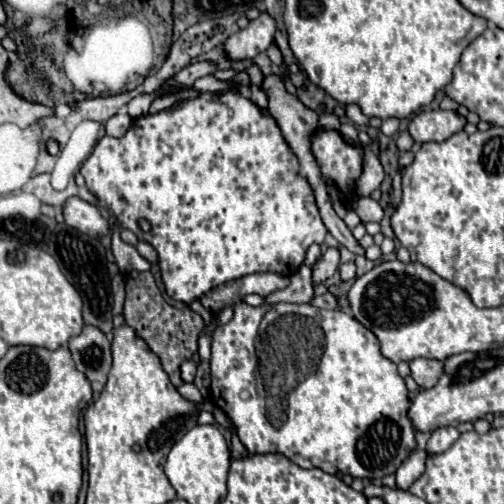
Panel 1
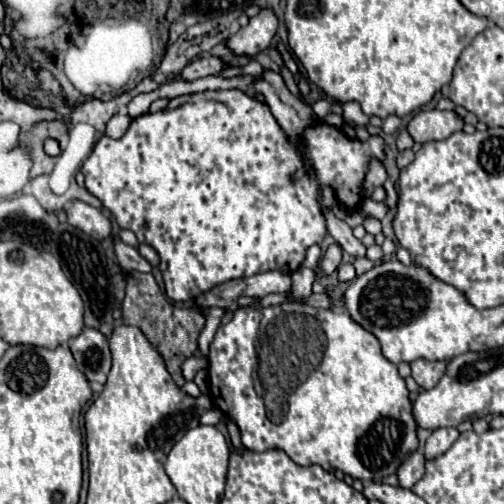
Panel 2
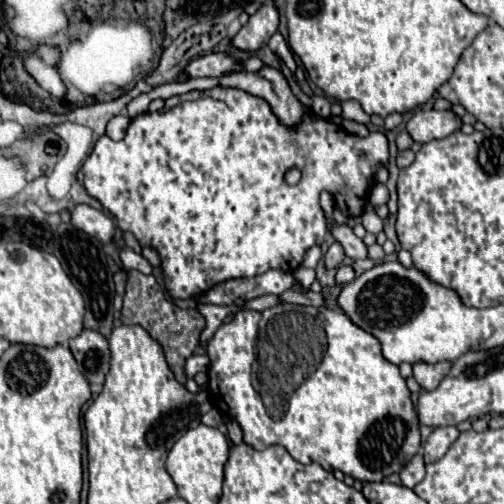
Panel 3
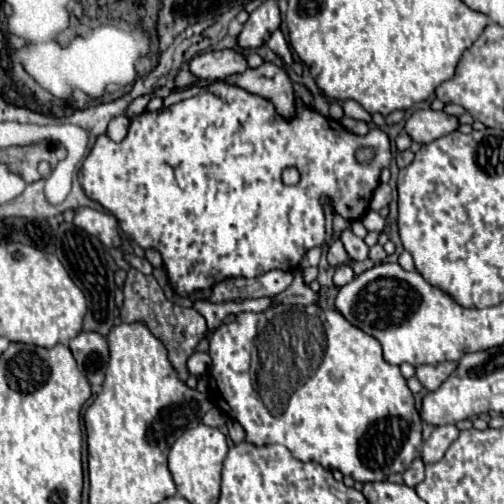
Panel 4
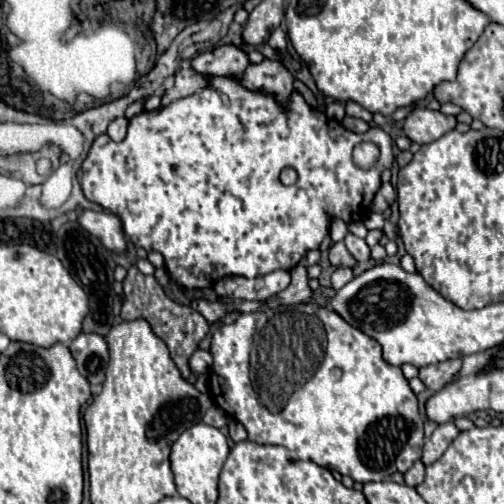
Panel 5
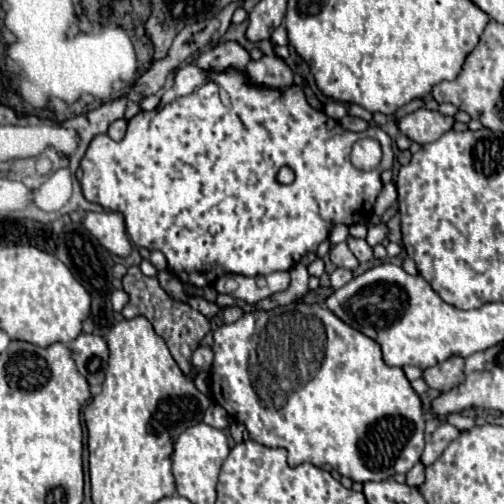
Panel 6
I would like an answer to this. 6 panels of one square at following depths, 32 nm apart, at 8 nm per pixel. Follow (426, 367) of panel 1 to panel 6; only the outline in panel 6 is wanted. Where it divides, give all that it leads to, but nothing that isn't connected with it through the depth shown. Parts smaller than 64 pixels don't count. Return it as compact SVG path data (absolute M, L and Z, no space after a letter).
M452 356L446 362L424 370L424 380L428 382L430 388L436 390L456 388L458 384L464 382L464 358Z

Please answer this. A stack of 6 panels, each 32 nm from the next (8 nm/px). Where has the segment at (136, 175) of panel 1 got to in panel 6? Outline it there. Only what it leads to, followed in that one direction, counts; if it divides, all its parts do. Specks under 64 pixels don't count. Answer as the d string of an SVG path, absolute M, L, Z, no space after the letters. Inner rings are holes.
M206 72L204 82L198 86L198 80L192 80L192 92L188 96L180 96L174 102L166 104L164 108L156 108L152 112L138 112L130 122L128 122L128 130L126 136L120 142L110 140L108 134L98 134L94 136L94 140L90 142L84 158L80 160L80 166L84 170L84 176L80 180L82 184L82 192L86 196L86 200L96 202L100 206L104 206L106 210L112 212L120 212L124 214L126 220L126 232L132 240L132 244L136 246L144 246L148 250L160 250L166 260L168 260L168 268L182 280L182 282L190 282L194 286L208 286L212 280L216 280L222 274L244 274L244 276L256 276L256 274L272 274L276 270L290 270L304 254L316 252L318 244L324 242L328 238L328 226L320 216L320 208L318 204L346 204L346 226L352 224L366 224L372 218L372 208L374 208L374 200L382 188L382 180L380 174L384 170L392 168L394 162L394 154L392 154L392 140L388 140L388 134L378 128L378 126L370 126L366 132L348 132L344 130L336 120L328 117L322 110L314 110L308 102L306 96L302 92L300 86L292 84L292 88L288 88L288 92L276 92L276 88L252 88L252 84L248 84L248 76L238 78L236 88L228 88L228 90L220 90L220 84L216 84L216 78L212 72ZM360 138L374 138L382 144L384 156L382 162L376 170L372 172L360 172L352 166L350 162L350 150L354 140ZM282 166L290 166L296 174L294 182L290 186L282 186L276 180L278 168Z

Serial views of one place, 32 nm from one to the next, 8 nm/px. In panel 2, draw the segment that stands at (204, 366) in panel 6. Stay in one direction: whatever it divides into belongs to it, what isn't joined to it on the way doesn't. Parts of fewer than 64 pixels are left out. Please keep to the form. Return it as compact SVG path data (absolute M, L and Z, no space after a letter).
M192 356L192 358L188 358L186 362L184 362L184 366L182 366L182 372L184 372L184 378L186 380L194 380L194 374L202 368L202 366L208 366L208 360L204 358L204 356Z

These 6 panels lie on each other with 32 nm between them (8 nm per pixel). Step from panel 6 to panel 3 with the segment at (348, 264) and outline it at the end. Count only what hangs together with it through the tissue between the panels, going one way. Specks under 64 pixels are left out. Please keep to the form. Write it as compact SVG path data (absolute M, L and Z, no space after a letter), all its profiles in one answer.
M334 242L334 244L328 248L328 252L326 252L326 266L328 266L328 268L336 268L336 266L342 264L344 258L346 258L346 254L344 254L342 244L340 244L340 242Z

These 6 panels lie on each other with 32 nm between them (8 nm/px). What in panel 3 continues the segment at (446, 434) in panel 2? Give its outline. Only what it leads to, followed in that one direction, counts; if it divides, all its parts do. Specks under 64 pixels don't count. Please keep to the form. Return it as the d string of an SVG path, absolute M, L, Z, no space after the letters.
M456 426L434 428L434 432L424 442L424 448L422 448L424 462L436 462L436 460L440 460L446 454L446 450L452 446L452 442L458 438L458 434L460 432L456 430Z

